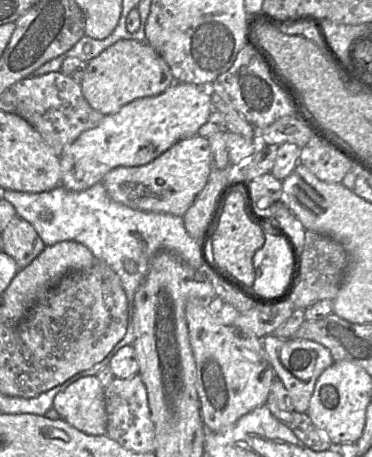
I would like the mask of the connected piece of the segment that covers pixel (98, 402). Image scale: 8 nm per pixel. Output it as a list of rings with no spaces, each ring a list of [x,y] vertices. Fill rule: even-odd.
[[[96,375],[81,377],[57,393],[52,408],[60,418],[88,435],[106,434],[104,388]]]

